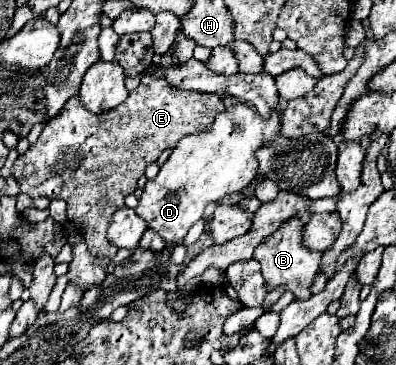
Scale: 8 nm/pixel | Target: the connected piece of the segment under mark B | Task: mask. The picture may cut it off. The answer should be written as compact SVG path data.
M298 220L286 222L286 226L278 230L278 234L272 234L254 252L254 260L258 260L262 266L262 276L266 280L268 292L272 292L278 286L284 286L288 292L294 294L296 300L308 300L312 296L310 286L314 276L318 274L320 256L322 256L320 252L310 252L306 250L306 246L302 246L302 224L298 224Z

